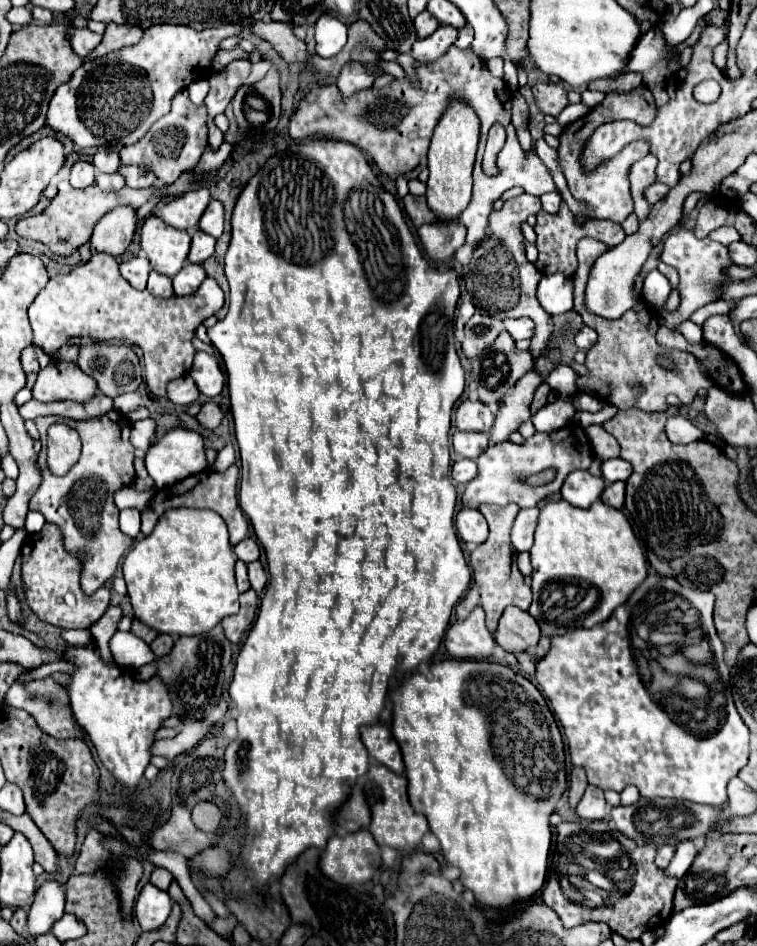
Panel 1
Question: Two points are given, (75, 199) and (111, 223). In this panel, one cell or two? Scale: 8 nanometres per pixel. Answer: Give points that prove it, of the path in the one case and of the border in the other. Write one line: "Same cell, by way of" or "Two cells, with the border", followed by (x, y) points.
Two cells, with the border (90, 243), (95, 225), (100, 221), (100, 218), (104, 217), (104, 214), (110, 213), (110, 210), (116, 209), (121, 205), (130, 205), (137, 209)

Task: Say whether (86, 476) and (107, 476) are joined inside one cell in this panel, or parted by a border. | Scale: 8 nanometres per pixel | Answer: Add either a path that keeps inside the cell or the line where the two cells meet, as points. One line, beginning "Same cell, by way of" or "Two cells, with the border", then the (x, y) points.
Same cell, by way of (97, 469)

